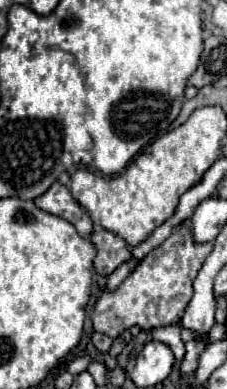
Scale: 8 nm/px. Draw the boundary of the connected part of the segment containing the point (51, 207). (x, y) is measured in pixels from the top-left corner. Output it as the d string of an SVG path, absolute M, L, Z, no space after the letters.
M55 181L43 195L35 197L35 205L51 215L57 215L69 221L77 229L77 233L83 237L89 237L93 231L93 223L87 217L87 213L79 209L79 203L71 197L69 189L59 181Z

